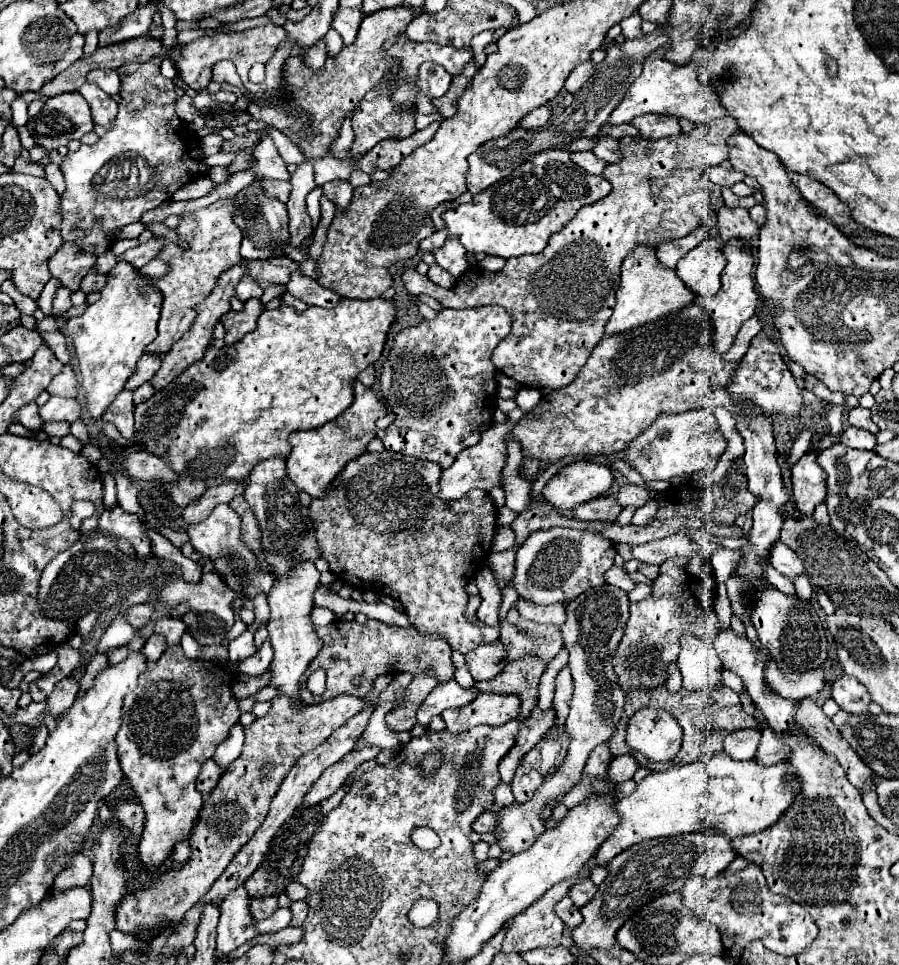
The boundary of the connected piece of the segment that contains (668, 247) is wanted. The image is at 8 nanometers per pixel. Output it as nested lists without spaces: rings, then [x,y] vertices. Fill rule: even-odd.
[[[698,225],[692,233],[688,233],[686,237],[682,239],[676,239],[676,241],[666,241],[660,245],[660,249],[656,251],[660,263],[664,263],[668,269],[674,269],[676,263],[688,253],[692,251],[704,237],[708,235],[708,227],[706,225]]]

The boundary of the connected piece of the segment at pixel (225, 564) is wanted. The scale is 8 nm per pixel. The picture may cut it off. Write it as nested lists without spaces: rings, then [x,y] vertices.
[[[218,505],[210,513],[208,519],[204,519],[196,525],[190,525],[188,527],[188,537],[190,537],[190,543],[194,545],[194,549],[200,555],[214,559],[216,571],[224,577],[224,581],[228,583],[230,589],[242,591],[248,599],[254,599],[256,593],[268,593],[270,587],[274,585],[274,577],[258,569],[256,557],[240,541],[240,517],[228,505]]]

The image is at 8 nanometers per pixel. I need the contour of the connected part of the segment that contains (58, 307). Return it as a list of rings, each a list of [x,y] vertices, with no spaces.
[[[60,287],[58,289],[56,299],[54,299],[54,305],[52,305],[52,311],[54,311],[54,317],[56,319],[66,319],[66,317],[62,317],[62,313],[66,313],[72,307],[70,295],[72,295],[72,291],[68,287]]]

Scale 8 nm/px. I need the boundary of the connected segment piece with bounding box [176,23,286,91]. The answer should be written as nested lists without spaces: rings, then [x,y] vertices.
[[[268,23],[268,25],[264,25],[264,27],[246,29],[246,31],[242,31],[242,33],[220,33],[220,35],[214,35],[214,37],[202,37],[202,39],[198,39],[198,41],[188,43],[186,49],[182,49],[182,57],[180,57],[180,61],[176,63],[176,69],[178,69],[180,77],[184,79],[184,83],[186,83],[190,89],[198,91],[198,89],[208,87],[208,83],[210,83],[210,79],[212,79],[212,67],[216,65],[216,61],[224,61],[224,59],[226,59],[226,61],[232,61],[238,71],[244,71],[244,73],[240,75],[240,79],[244,77],[242,81],[246,83],[246,81],[248,81],[248,71],[250,71],[250,67],[252,67],[254,63],[266,63],[266,61],[274,55],[278,43],[284,41],[284,39],[286,39],[286,31],[284,31],[282,27],[278,27],[278,25],[274,25],[274,23]]]

